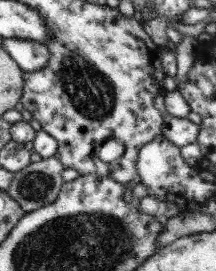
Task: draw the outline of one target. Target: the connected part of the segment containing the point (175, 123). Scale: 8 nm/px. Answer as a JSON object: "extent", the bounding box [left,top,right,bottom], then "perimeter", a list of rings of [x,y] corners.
{"extent":[154,93,199,146],"perimeter":[[[164,93],[158,94],[154,100],[154,106],[159,110],[165,127],[163,127],[163,135],[169,139],[175,146],[185,146],[195,143],[199,136],[199,124],[193,124],[187,118],[176,118],[170,115],[165,109]]]}

